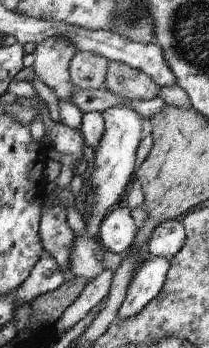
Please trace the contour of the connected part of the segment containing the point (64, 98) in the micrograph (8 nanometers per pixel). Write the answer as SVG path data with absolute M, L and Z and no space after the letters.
M52 37L52 39L44 39L42 43L37 43L34 49L34 63L30 69L36 74L36 77L53 91L58 97L58 101L72 103L72 93L75 92L75 84L71 80L71 61L74 59L76 52L75 45L68 41L66 37Z

